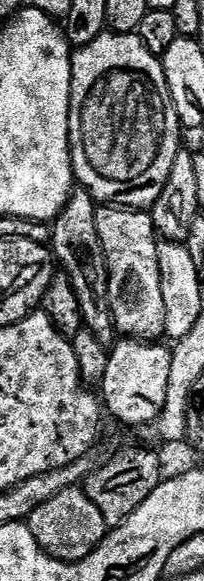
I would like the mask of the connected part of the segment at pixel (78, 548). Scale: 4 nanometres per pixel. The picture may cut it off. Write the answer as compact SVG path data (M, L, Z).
M78 487L62 489L40 507L31 509L28 524L36 543L40 543L42 550L57 561L82 561L97 547L99 541L106 538L108 532L104 515Z

